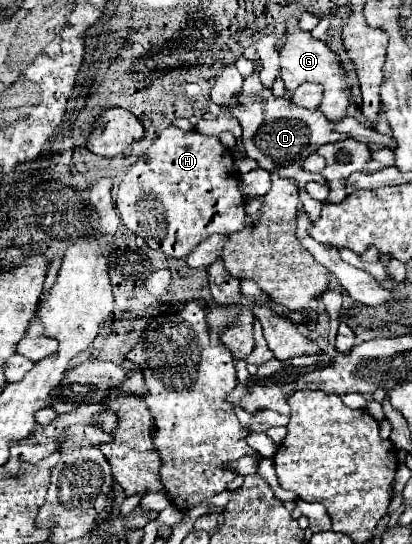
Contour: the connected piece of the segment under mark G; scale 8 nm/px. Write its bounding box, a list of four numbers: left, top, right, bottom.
[280,17,350,123]

